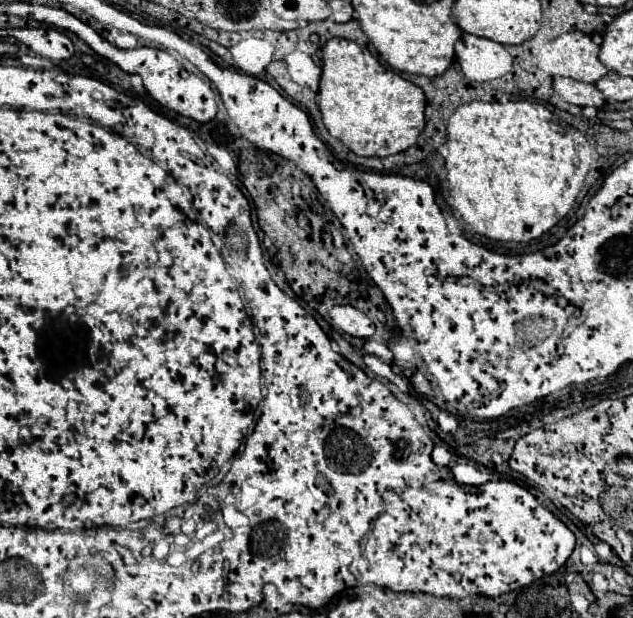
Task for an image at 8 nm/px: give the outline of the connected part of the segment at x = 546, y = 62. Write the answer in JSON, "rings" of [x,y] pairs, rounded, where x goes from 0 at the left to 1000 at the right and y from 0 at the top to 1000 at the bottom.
{"rings":[[[896,52],[861,71],[848,87],[852,110],[867,123],[896,123],[940,136],[962,113],[946,100],[946,74],[924,52]]]}

